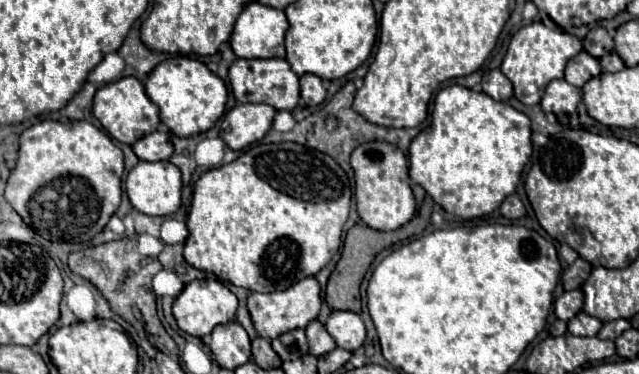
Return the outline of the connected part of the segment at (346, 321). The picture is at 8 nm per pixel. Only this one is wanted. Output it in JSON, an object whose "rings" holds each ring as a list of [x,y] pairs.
{"rings":[[[333,311],[325,323],[327,333],[333,337],[337,347],[355,351],[365,341],[363,319],[353,311]]]}

